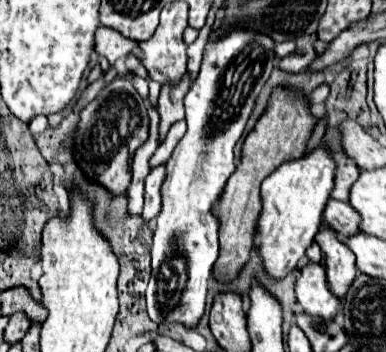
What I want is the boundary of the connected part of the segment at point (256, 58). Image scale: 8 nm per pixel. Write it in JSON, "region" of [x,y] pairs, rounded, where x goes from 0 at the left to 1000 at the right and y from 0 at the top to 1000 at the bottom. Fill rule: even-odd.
{"region":[[[609,85],[557,125],[536,125],[526,148],[526,182],[516,216],[495,256],[479,273],[479,341],[484,381],[453,415],[448,443],[433,460],[433,506],[422,517],[422,591],[407,614],[407,648],[391,699],[396,733],[396,778],[381,813],[381,886],[391,909],[433,909],[433,915],[474,915],[479,926],[505,926],[531,881],[536,801],[547,784],[547,761],[567,722],[567,619],[552,608],[552,580],[562,580],[578,557],[578,534],[593,500],[609,483],[609,438],[604,415],[619,398],[635,347],[661,301],[661,284],[707,199],[707,119],[655,91]],[[443,727],[474,727],[484,744],[484,767],[438,761]]]}

